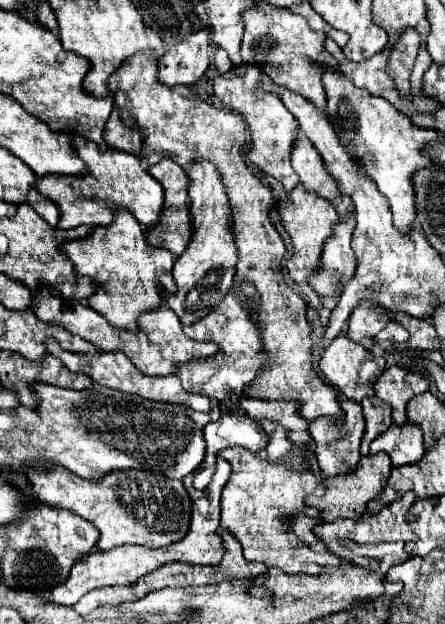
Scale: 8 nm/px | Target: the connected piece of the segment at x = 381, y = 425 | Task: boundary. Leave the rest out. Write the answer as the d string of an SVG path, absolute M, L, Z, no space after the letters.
M365 397L361 401L361 407L363 407L365 421L367 421L363 443L361 443L361 455L367 455L371 441L379 433L383 433L383 429L387 429L393 421L391 421L391 405L381 401L379 397Z

